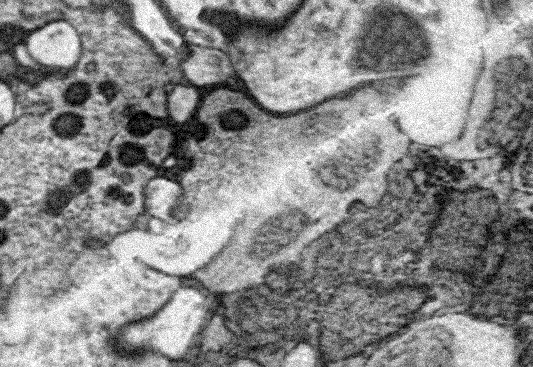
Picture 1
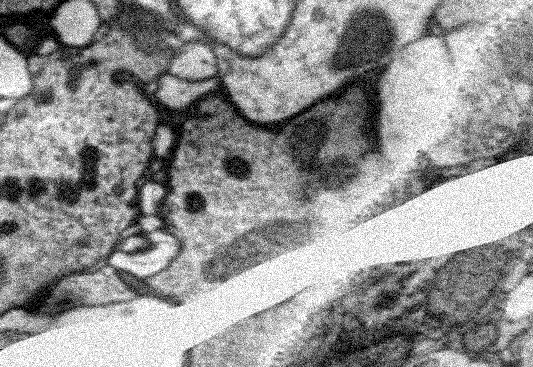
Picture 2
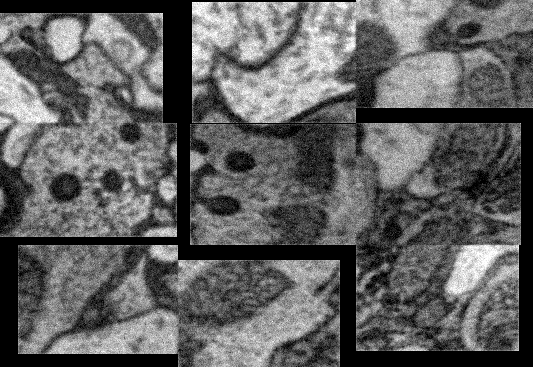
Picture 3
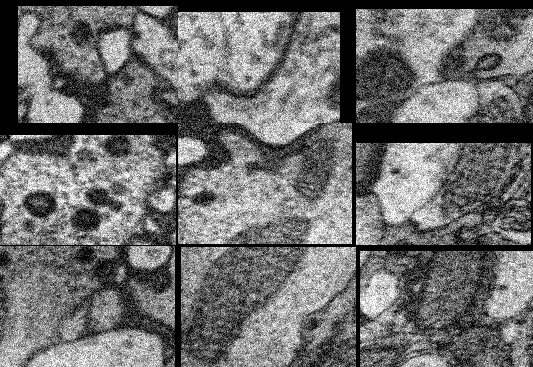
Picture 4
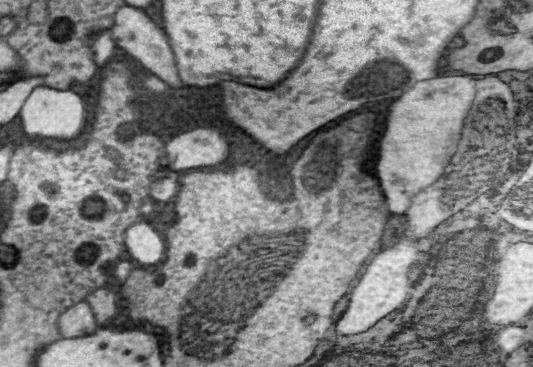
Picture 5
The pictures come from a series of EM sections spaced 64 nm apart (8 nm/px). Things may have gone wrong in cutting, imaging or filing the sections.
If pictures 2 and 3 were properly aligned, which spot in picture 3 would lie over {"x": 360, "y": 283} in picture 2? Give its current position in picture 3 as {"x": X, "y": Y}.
{"x": 326, "y": 282}

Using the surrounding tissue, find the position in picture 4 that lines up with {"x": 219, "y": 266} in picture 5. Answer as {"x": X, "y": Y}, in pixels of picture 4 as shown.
{"x": 225, "y": 264}

